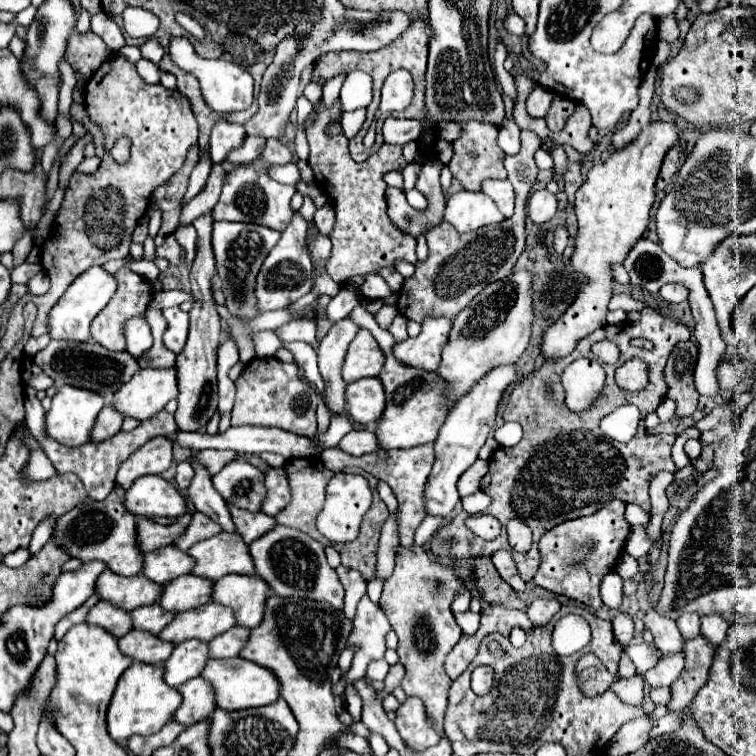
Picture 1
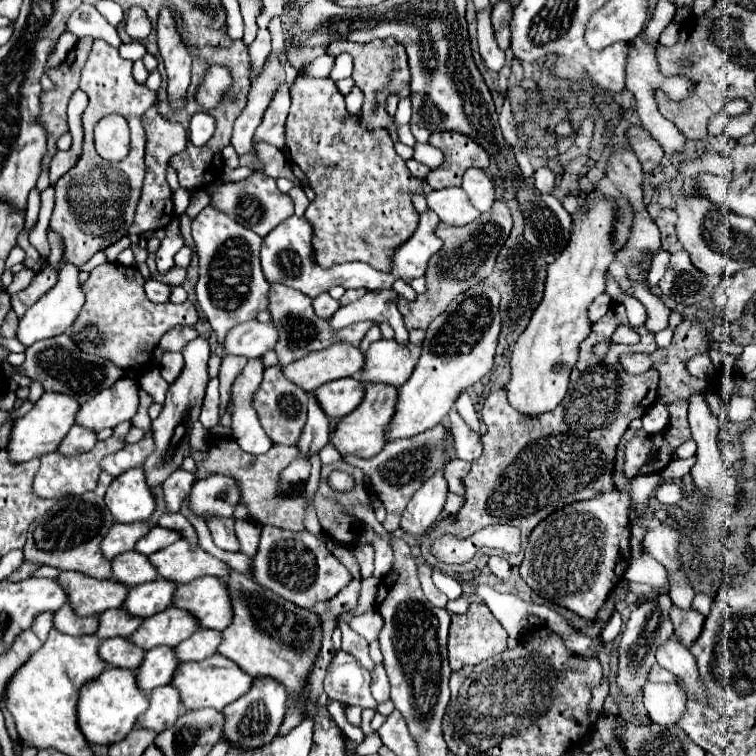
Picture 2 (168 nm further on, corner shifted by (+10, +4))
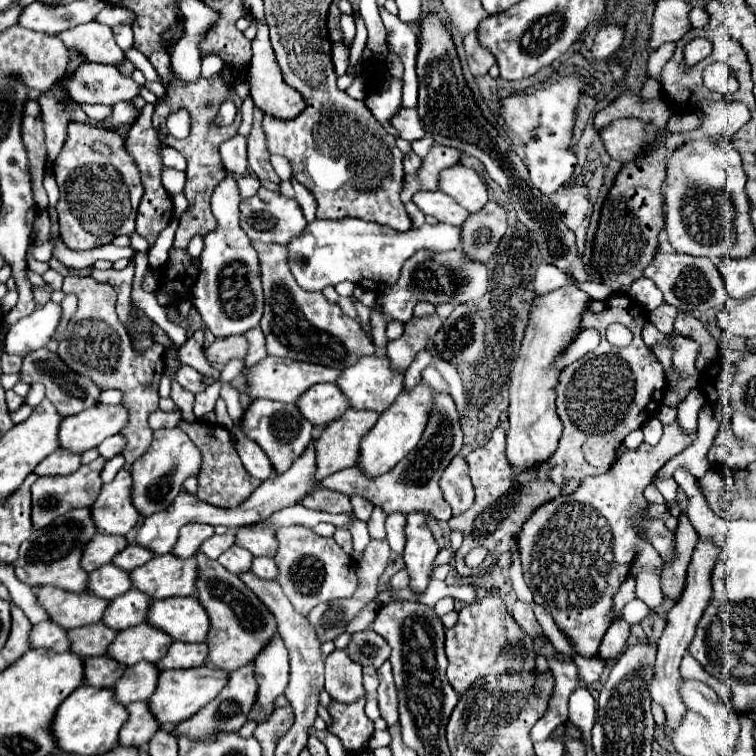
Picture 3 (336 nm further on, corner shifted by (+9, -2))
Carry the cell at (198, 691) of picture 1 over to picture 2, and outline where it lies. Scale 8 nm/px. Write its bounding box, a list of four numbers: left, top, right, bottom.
[138,683,184,733]

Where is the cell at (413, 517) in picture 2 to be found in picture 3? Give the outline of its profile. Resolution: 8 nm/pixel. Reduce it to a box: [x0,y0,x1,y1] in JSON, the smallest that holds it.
[403,513,439,595]

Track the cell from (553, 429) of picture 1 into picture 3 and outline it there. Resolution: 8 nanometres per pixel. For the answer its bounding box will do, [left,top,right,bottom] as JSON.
[449,293,667,577]

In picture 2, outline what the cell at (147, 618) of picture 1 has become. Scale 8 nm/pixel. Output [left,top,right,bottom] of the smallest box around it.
[96,609,144,639]

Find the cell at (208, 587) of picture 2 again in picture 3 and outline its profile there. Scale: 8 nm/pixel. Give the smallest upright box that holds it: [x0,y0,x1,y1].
[147,597,209,643]

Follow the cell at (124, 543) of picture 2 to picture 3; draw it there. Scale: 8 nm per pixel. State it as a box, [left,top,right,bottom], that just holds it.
[81,535,127,573]

